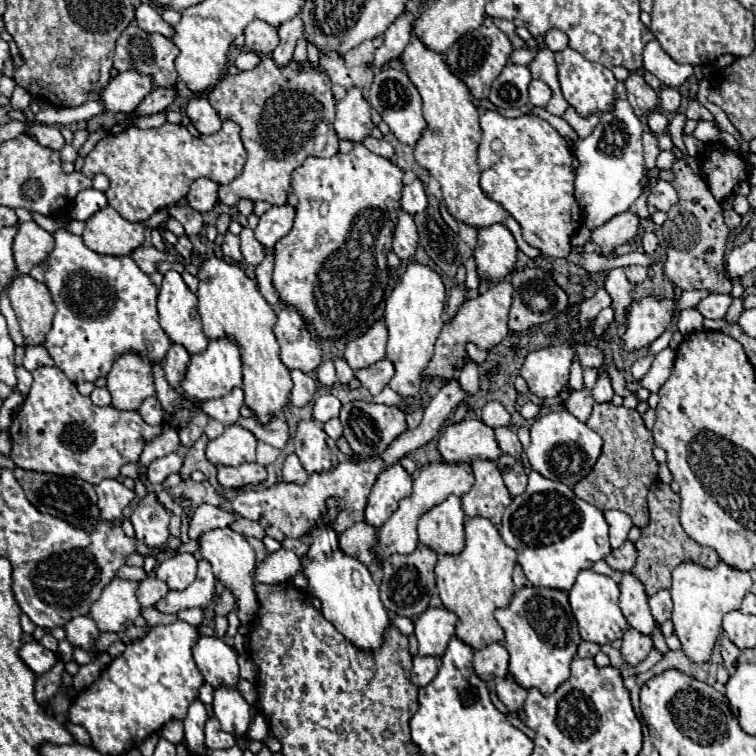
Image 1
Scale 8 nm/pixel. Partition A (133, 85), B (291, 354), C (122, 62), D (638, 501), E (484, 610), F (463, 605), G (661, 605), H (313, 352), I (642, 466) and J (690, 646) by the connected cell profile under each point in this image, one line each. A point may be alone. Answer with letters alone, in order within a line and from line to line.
A
B H
C
D I
E F
G
J

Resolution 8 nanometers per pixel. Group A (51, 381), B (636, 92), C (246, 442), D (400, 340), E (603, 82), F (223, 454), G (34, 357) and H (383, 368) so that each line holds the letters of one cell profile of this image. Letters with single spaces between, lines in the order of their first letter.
A
B
C F
D
E
G
H

